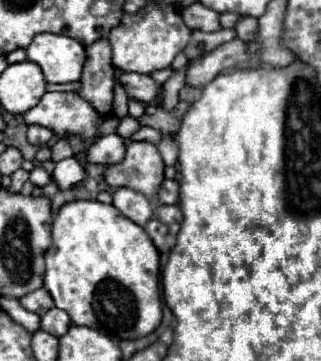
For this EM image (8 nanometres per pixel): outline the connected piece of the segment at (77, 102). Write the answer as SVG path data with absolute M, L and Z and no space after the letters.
M47 92L37 106L23 116L25 124L39 124L57 136L79 134L95 138L103 118L75 92Z

